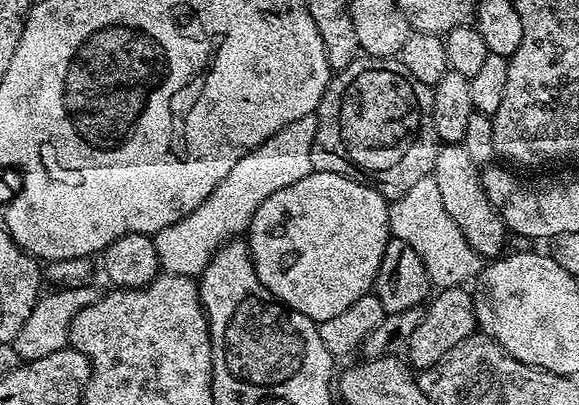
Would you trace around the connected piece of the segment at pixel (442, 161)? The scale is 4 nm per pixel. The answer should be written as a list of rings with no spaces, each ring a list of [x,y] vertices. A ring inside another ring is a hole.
[[[443,144],[435,159],[433,175],[441,193],[441,203],[445,205],[449,218],[453,218],[453,223],[461,229],[461,234],[465,234],[465,242],[469,242],[469,246],[473,246],[481,257],[502,257],[509,229],[503,221],[503,215],[493,206],[493,202],[489,202],[483,188],[480,165],[469,158],[469,150],[465,150],[462,144]]]

